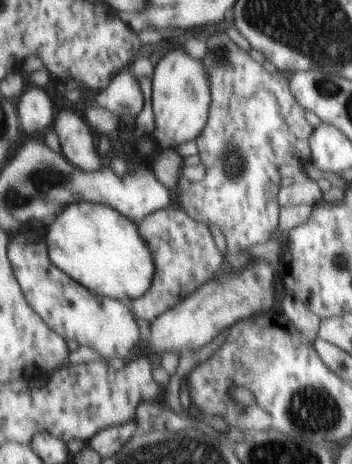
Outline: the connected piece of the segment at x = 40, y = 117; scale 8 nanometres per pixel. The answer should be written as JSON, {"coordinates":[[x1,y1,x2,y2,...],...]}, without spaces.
{"coordinates":[[28,83,24,86,22,97,19,99,20,105,17,105,20,111,20,121,22,121,22,129,28,135,38,135,48,129,54,121,54,105,50,95,40,89,40,87,30,87]]}

